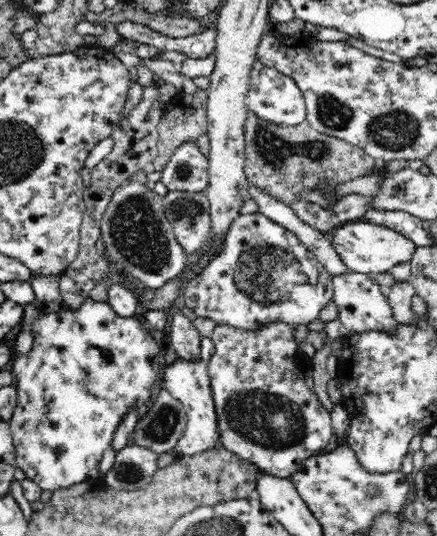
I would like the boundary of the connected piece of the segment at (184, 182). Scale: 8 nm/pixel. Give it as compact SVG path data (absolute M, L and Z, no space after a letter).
M196 142L180 146L162 171L161 181L169 191L202 192L209 183L209 158L200 152Z

